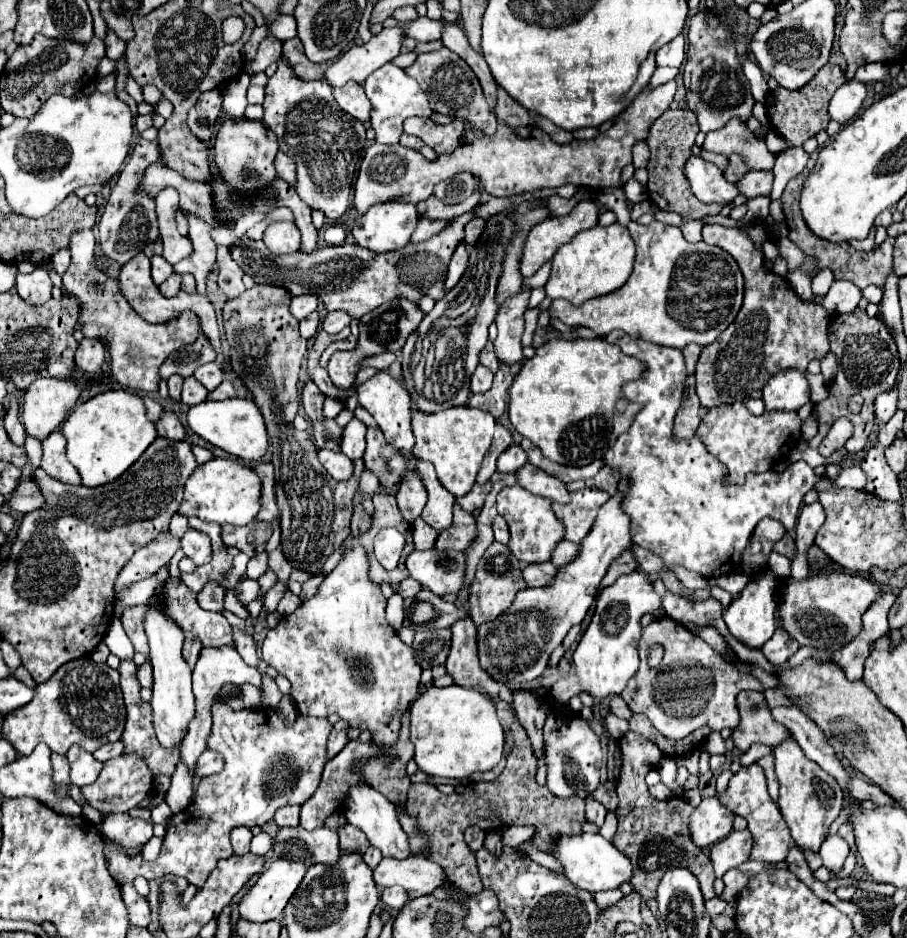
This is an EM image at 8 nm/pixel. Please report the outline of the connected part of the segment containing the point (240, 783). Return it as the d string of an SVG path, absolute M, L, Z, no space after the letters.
M214 703L212 707L212 731L208 735L206 747L212 751L218 751L224 755L226 765L224 771L218 775L212 775L208 779L202 779L196 787L194 801L180 813L172 815L166 825L166 835L162 843L163 851L156 861L144 861L142 855L128 857L124 851L120 851L110 839L106 839L106 859L108 859L108 871L110 875L122 885L122 883L132 883L138 875L146 877L148 881L160 879L164 875L178 875L188 879L190 885L196 885L196 889L204 887L206 877L212 873L216 863L220 859L228 859L234 851L230 845L228 837L234 827L254 827L254 825L264 825L274 819L276 809L286 807L286 805L302 805L312 797L312 793L318 789L322 769L326 765L326 743L328 735L332 731L332 725L328 719L316 719L316 717L306 717L298 715L292 725L286 725L284 719L276 709L256 709L256 711L232 711L226 705Z

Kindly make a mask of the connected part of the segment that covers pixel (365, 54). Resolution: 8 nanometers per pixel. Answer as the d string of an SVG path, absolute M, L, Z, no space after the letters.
M386 23L384 29L368 43L354 45L344 55L340 55L338 61L326 69L326 81L332 87L342 87L348 81L364 83L372 71L400 55L404 37L406 35L400 25Z

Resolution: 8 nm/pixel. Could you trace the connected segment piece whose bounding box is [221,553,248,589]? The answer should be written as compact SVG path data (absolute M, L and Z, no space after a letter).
M238 553L236 557L234 557L234 561L232 561L232 569L230 569L230 573L225 576L221 585L224 589L232 589L238 582L238 579L246 573L246 563L248 563L248 557L244 555L244 553Z

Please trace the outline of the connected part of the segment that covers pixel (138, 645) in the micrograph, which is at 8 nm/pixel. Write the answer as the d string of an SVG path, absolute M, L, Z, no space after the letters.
M146 605L128 607L120 621L122 621L124 631L130 637L134 649L148 655L148 639L144 635L144 613L146 613Z

